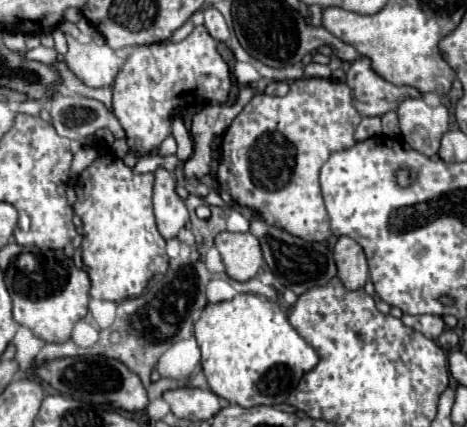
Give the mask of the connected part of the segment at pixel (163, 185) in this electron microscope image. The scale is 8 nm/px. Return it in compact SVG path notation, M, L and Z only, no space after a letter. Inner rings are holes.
M165 169L155 171L155 191L153 207L157 217L157 227L163 239L177 239L179 231L189 223L189 213L185 203L175 193L175 177Z

